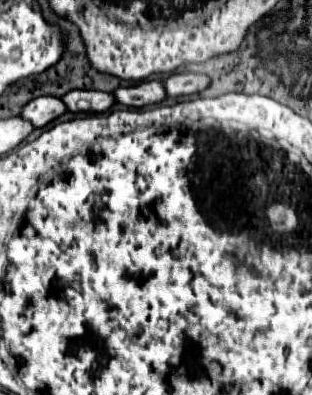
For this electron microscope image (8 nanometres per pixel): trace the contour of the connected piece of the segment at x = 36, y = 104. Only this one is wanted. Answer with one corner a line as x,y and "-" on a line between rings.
40,96
32,102
28,102
24,106
24,110
20,110
20,118
28,120
34,128
44,128
48,122
62,116
64,112
66,112
66,106
62,104
60,98

